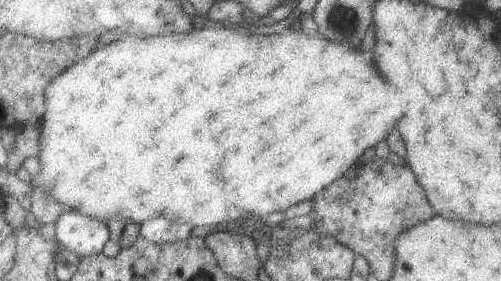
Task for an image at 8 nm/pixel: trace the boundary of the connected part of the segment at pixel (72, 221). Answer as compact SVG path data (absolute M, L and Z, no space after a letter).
M68 209L56 223L56 238L82 257L100 255L112 240L109 222Z

